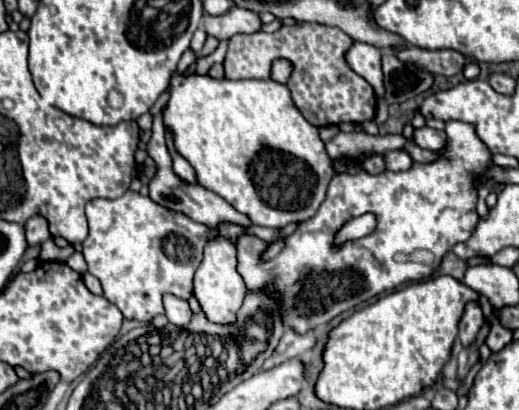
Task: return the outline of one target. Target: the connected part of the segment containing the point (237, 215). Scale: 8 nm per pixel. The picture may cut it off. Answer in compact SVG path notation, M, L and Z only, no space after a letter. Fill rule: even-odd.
M158 117L154 119L154 125L152 125L152 137L148 141L148 155L156 161L156 175L148 185L150 187L150 197L156 203L160 203L160 205L164 205L164 207L168 207L172 211L182 211L184 215L192 217L194 221L200 221L200 223L210 225L210 227L220 225L220 223L232 223L232 225L240 225L240 227L250 227L252 225L250 219L244 213L236 211L226 199L218 197L216 193L212 193L212 191L208 191L208 189L204 189L200 185L188 185L188 183L180 181L174 175L172 157L170 157L170 153L166 149L166 143L164 143L164 123Z

